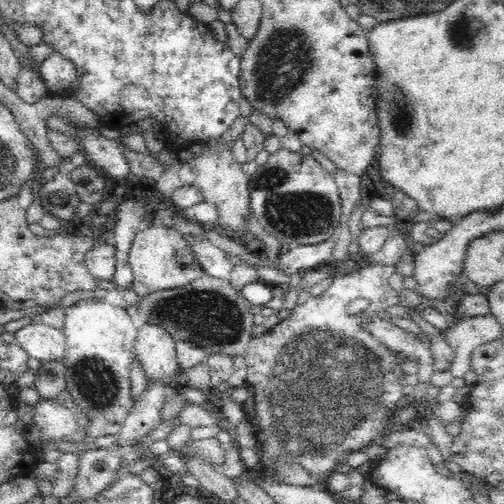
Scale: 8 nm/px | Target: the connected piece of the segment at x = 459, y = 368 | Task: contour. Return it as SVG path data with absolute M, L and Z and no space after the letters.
M488 314L469 316L459 319L455 325L442 330L444 340L455 350L451 373L460 378L470 365L470 356L474 348L503 336L502 325Z

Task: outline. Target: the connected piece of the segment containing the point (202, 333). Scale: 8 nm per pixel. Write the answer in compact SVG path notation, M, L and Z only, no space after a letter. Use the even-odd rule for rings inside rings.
M205 274L202 278L190 282L182 288L152 291L145 298L140 298L137 308L136 312L142 316L145 324L159 324L165 332L173 336L174 340L193 342L201 346L208 355L214 353L226 354L231 357L244 355L248 344L254 338L251 307L241 296L241 292L236 292L232 287L230 278L222 280Z

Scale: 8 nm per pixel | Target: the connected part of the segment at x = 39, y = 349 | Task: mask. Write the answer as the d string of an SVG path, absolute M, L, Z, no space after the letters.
M34 319L30 324L15 331L14 336L14 343L39 361L60 360L64 356L66 337L63 329Z

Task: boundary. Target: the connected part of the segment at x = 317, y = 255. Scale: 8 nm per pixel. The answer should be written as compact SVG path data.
M336 237L313 245L295 245L277 258L279 262L277 269L282 269L286 275L291 276L299 270L308 271L327 262L333 263L334 246L336 246Z

